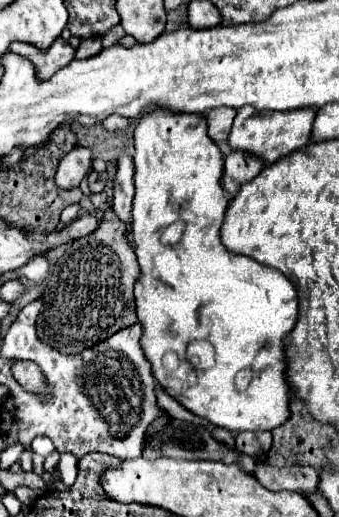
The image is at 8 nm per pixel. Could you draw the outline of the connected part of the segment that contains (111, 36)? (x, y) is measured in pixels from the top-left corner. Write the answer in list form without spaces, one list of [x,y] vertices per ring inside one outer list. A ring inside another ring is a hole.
[[[120,24],[110,29],[106,34],[101,36],[102,47],[107,48],[111,45],[118,44],[119,39],[125,36],[125,31]]]

